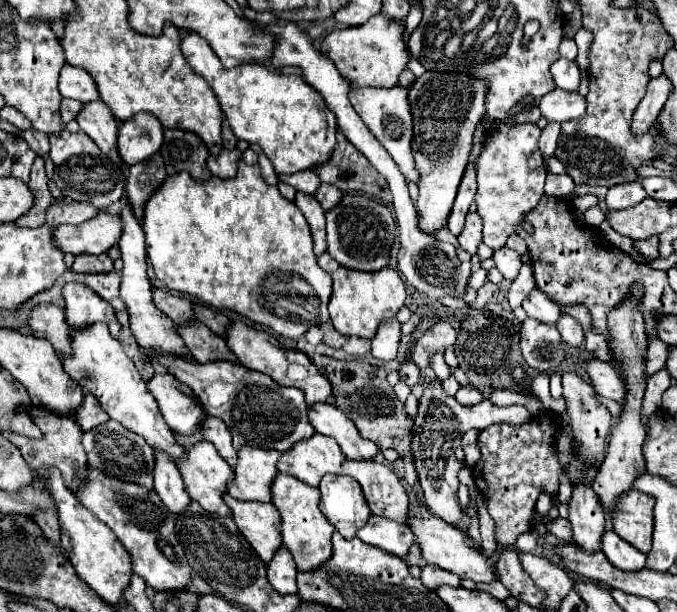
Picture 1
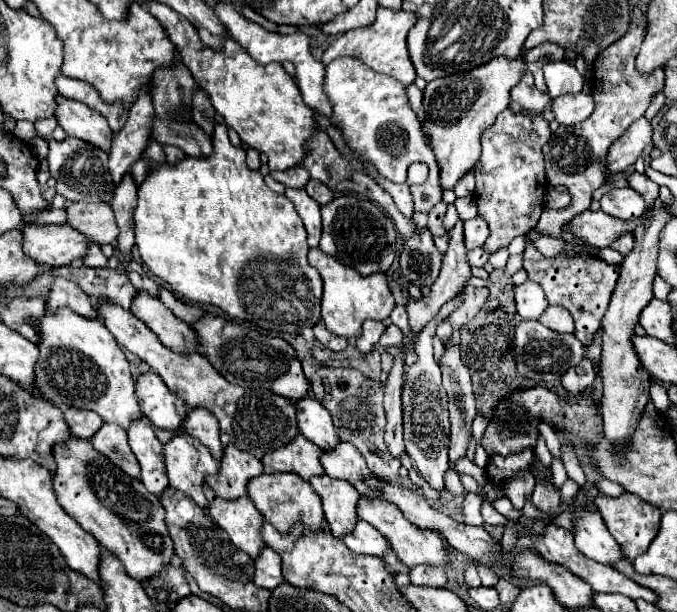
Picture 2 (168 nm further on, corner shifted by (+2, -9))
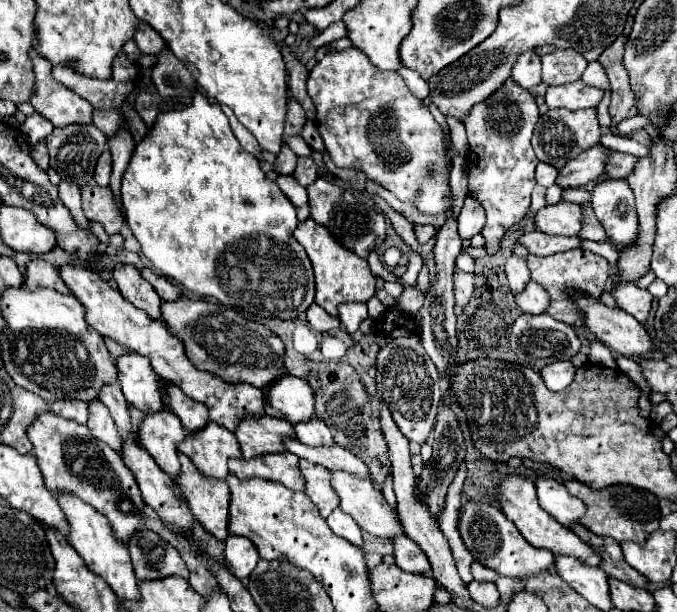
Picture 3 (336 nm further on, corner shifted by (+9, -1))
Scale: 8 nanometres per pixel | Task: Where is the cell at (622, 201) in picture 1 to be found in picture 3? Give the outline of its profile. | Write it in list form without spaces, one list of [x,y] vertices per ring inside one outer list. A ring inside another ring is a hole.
[[[600,180],[592,190],[590,204],[614,244],[624,248],[636,240],[636,206],[632,188],[626,180]]]

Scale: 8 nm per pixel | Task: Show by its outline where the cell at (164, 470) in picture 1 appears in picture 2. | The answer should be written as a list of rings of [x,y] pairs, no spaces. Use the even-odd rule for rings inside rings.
[[[145,418],[131,422],[131,428],[127,428],[127,440],[141,466],[141,482],[145,488],[149,488],[151,494],[159,496],[159,492],[169,486],[165,474],[163,444],[155,438],[153,428]]]

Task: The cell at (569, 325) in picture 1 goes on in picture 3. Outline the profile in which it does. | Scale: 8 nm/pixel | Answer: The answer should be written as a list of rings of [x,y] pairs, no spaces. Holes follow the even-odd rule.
[[[530,282],[528,288],[520,296],[516,296],[516,304],[526,314],[546,314],[548,306],[550,306],[550,296],[540,284]]]

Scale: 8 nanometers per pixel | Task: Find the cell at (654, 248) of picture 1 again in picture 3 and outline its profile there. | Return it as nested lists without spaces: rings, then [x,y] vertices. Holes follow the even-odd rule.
[[[584,204],[584,228],[582,228],[582,238],[586,240],[594,240],[594,242],[606,242],[610,240],[604,226],[598,222],[598,218],[594,216],[590,204]]]

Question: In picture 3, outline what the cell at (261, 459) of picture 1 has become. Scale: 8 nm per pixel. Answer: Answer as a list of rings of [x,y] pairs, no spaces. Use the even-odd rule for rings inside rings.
[[[212,422],[198,434],[188,434],[188,440],[178,450],[186,454],[204,476],[216,480],[226,480],[228,460],[242,456],[236,436]]]

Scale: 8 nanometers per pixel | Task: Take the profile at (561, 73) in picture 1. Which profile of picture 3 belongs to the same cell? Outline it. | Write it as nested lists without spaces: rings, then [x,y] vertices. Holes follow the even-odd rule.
[[[556,50],[542,56],[542,82],[546,86],[580,80],[588,62],[572,50]]]

